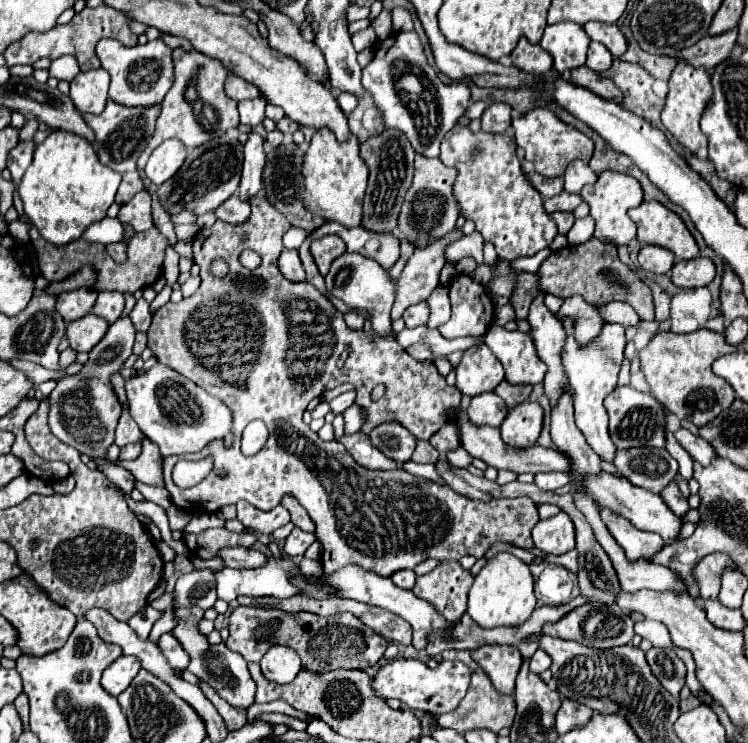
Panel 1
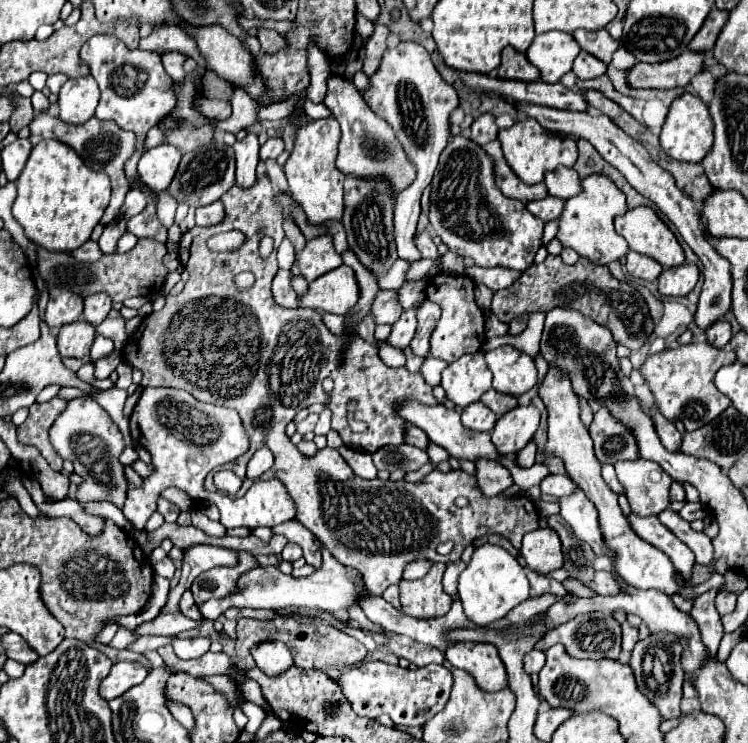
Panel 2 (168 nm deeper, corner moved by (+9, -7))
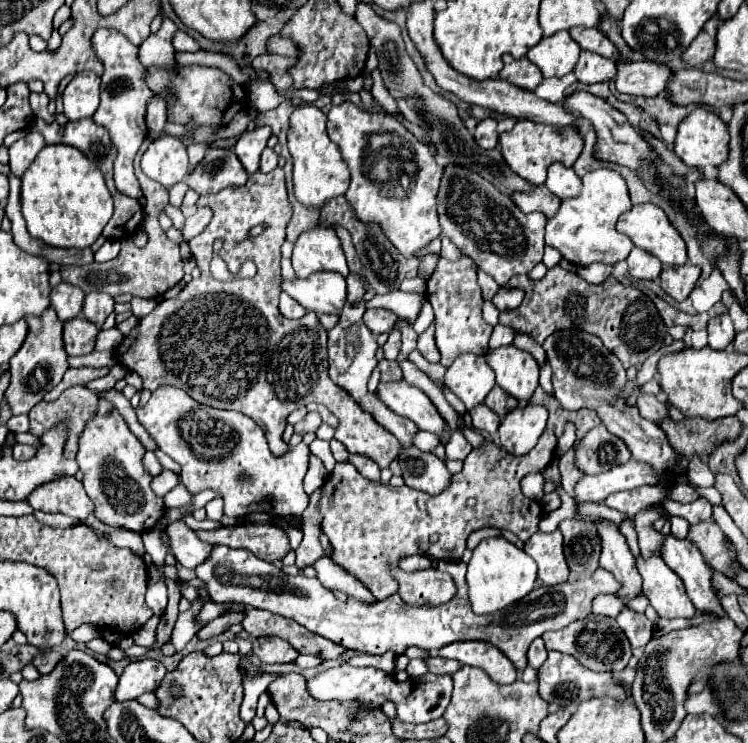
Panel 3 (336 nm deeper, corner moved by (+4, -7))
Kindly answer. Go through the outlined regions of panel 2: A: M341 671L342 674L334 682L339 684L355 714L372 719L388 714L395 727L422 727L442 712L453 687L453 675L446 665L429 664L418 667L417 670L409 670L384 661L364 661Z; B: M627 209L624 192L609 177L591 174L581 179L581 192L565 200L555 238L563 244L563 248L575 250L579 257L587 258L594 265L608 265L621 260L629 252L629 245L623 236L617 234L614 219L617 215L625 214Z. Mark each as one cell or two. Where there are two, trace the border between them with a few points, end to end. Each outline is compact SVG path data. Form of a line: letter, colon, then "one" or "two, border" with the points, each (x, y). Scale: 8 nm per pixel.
A: one
B: one

